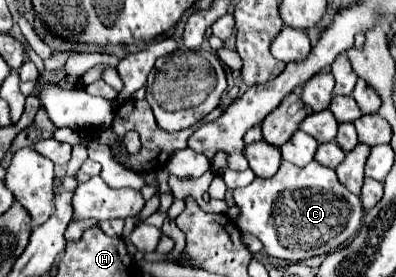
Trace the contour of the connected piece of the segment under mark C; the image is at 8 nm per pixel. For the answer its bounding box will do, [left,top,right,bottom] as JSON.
[233,161,363,261]

